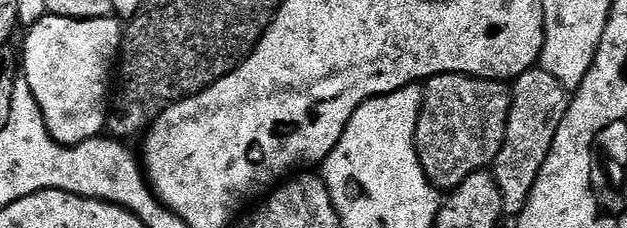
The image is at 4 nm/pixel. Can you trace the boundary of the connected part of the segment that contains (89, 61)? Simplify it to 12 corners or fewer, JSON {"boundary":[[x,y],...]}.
{"boundary":[[43,16],[20,72],[56,143],[108,128],[124,24]]}

